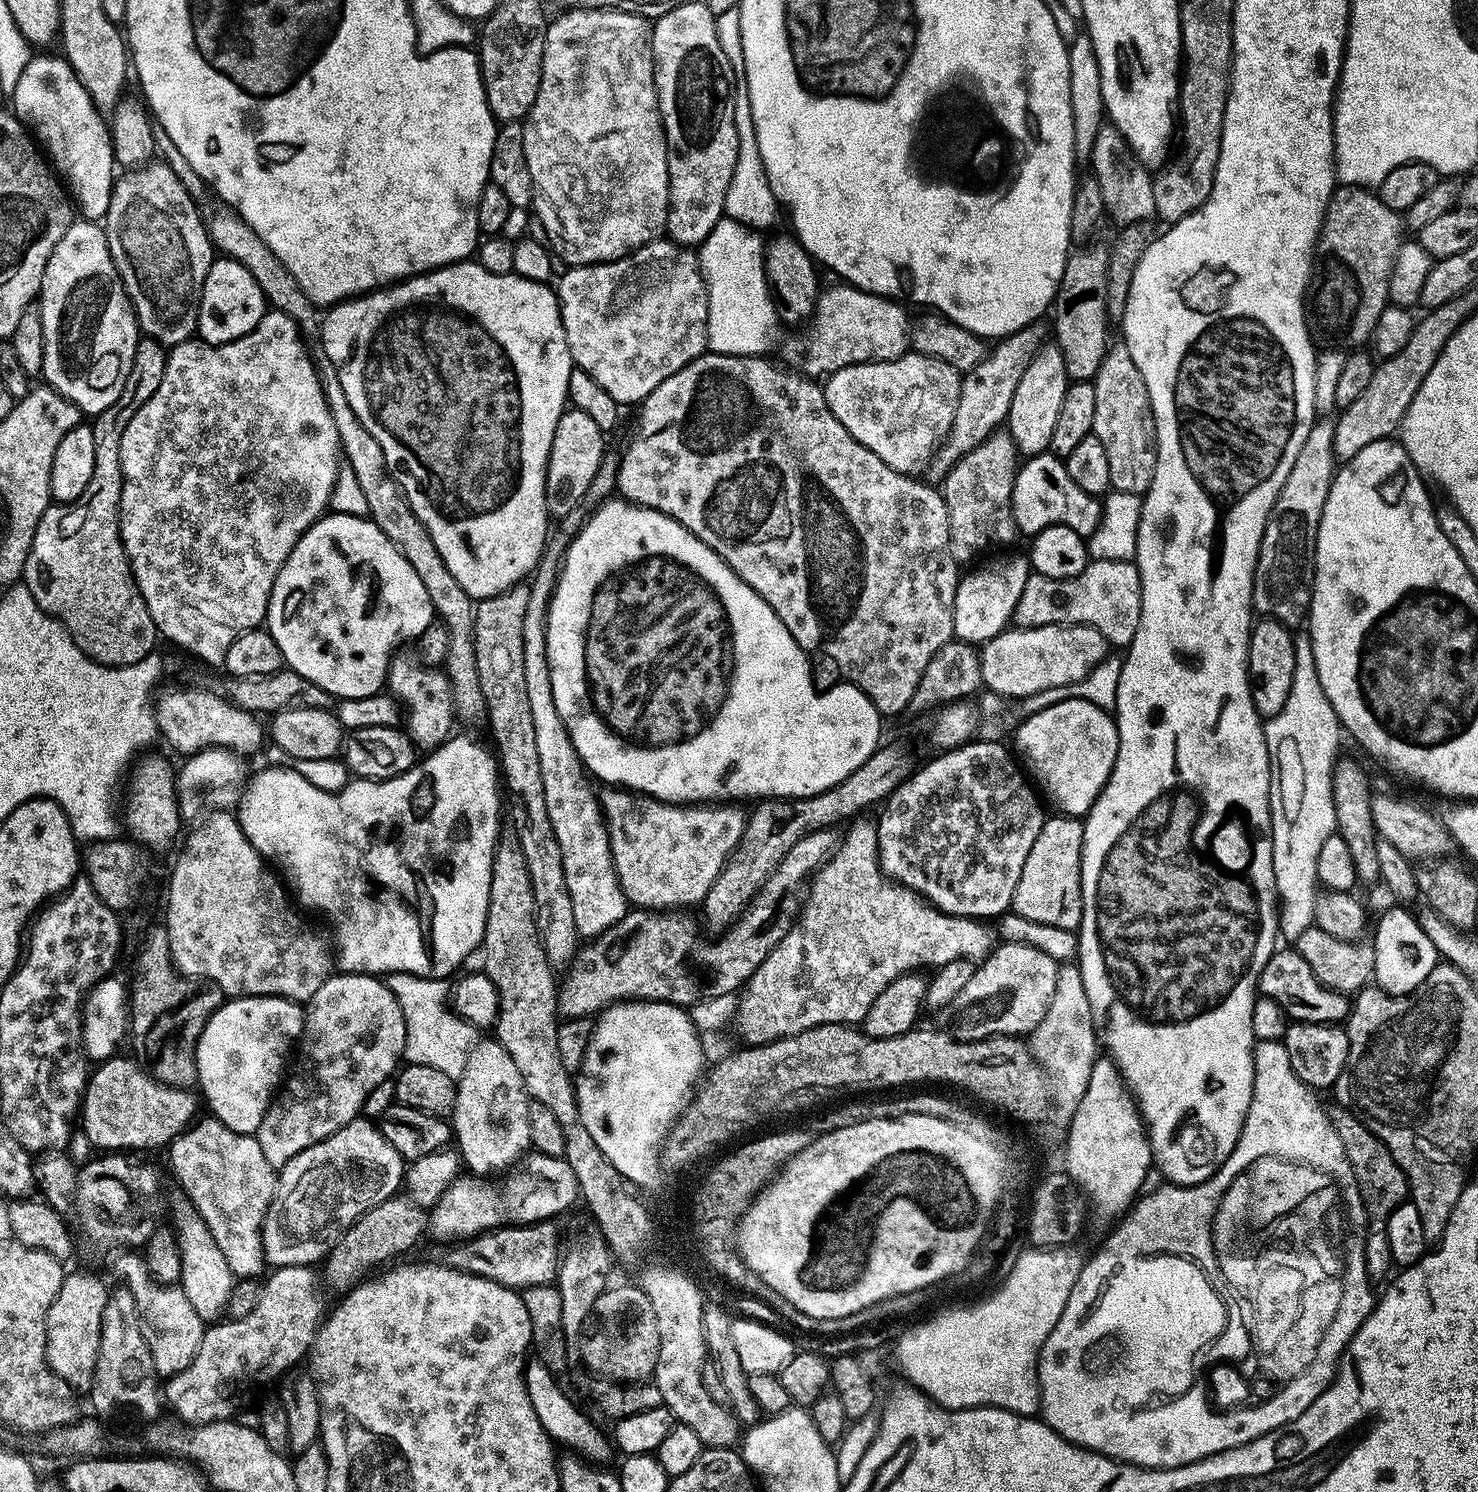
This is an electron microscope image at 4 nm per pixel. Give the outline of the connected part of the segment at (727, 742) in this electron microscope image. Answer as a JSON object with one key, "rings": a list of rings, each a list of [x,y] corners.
{"rings":[[[609,498],[597,508],[600,509],[593,516],[589,515],[581,524],[580,531],[568,541],[568,548],[564,551],[564,558],[560,566],[560,575],[556,578],[556,589],[552,591],[552,597],[548,603],[548,621],[546,622],[546,658],[550,666],[550,686],[554,690],[554,706],[558,706],[558,714],[570,734],[572,744],[576,747],[576,753],[580,755],[585,769],[591,775],[593,772],[598,779],[604,780],[600,782],[605,785],[619,786],[625,790],[653,796],[654,799],[665,800],[668,804],[744,802],[740,800],[756,802],[761,798],[795,798],[818,795],[819,792],[828,791],[835,784],[842,782],[870,758],[881,743],[880,723],[882,723],[882,717],[880,711],[872,705],[870,698],[866,698],[866,694],[862,694],[862,690],[858,690],[858,686],[847,682],[839,682],[840,684],[826,689],[825,692],[816,692],[815,686],[812,685],[812,668],[808,665],[809,653],[800,648],[798,642],[794,642],[790,630],[786,630],[786,626],[782,626],[778,614],[774,614],[774,610],[770,610],[770,606],[766,606],[762,597],[754,590],[750,590],[750,586],[746,586],[746,582],[742,582],[742,578],[738,578],[738,574],[734,574],[734,570],[730,570],[730,566],[726,566],[724,559],[714,550],[710,550],[710,546],[706,546],[706,542],[699,540],[694,533],[686,530],[674,518],[653,508],[642,508],[639,504],[630,504],[623,498]]]}

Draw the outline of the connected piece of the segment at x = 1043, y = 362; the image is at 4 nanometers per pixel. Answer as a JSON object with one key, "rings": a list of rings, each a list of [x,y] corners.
{"rings":[[[1054,342],[1041,344],[1026,366],[1026,374],[1022,374],[1018,381],[1018,390],[1014,390],[1006,421],[1006,431],[1021,457],[1037,456],[1051,449],[1054,426],[1058,423],[1058,410],[1069,383],[1060,348]]]}

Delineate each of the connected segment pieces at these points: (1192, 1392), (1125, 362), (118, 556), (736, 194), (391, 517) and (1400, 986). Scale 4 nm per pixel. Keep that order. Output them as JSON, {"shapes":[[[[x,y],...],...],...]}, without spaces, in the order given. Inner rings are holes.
{"shapes":[[[[1121,1219],[1115,1225],[1115,1228],[1120,1231],[1120,1236],[1116,1236],[1116,1240],[1120,1240],[1120,1248],[1128,1248],[1128,1250],[1122,1252],[1122,1256],[1118,1256],[1120,1252],[1114,1254],[1114,1252],[1106,1250],[1104,1256],[1112,1258],[1112,1262],[1106,1264],[1106,1270],[1102,1270],[1102,1266],[1096,1266],[1092,1255],[1085,1259],[1084,1270],[1078,1274],[1078,1282],[1074,1282],[1074,1290],[1070,1290],[1066,1310],[1062,1314],[1060,1321],[1054,1326],[1054,1330],[1050,1330],[1050,1338],[1046,1338],[1046,1342],[1042,1346],[1038,1365],[1040,1378],[1039,1415],[1044,1423],[1053,1428],[1059,1436],[1069,1440],[1071,1444],[1078,1444],[1081,1448],[1091,1448],[1093,1452],[1101,1452],[1103,1456],[1110,1456],[1114,1460],[1122,1460],[1125,1464],[1137,1464],[1139,1468],[1177,1468],[1178,1466],[1186,1466],[1190,1462],[1198,1462],[1207,1456],[1213,1456],[1219,1452],[1249,1444],[1254,1438],[1264,1436],[1266,1433],[1275,1430],[1275,1428],[1280,1428],[1282,1425],[1290,1423],[1294,1418],[1298,1418],[1311,1406],[1314,1398],[1318,1398],[1318,1394],[1322,1394],[1327,1390],[1332,1379],[1336,1377],[1336,1369],[1344,1351],[1348,1349],[1348,1343],[1352,1341],[1354,1334],[1360,1329],[1364,1319],[1372,1313],[1374,1307],[1373,1285],[1370,1280],[1348,1280],[1348,1312],[1340,1312],[1340,1316],[1336,1316],[1336,1324],[1332,1324],[1332,1332],[1328,1332],[1328,1336],[1324,1337],[1324,1348],[1320,1348],[1320,1356],[1316,1356],[1316,1364],[1312,1364],[1312,1372],[1308,1372],[1308,1376],[1300,1376],[1300,1380],[1296,1380],[1295,1384],[1292,1384],[1292,1387],[1288,1388],[1280,1396],[1280,1400],[1274,1400],[1272,1404],[1265,1405],[1264,1408],[1256,1408],[1256,1412],[1240,1412],[1238,1416],[1206,1416],[1206,1418],[1201,1418],[1197,1399],[1202,1396],[1202,1344],[1206,1344],[1212,1336],[1216,1336],[1216,1332],[1222,1328],[1222,1320],[1224,1320],[1222,1306],[1216,1300],[1214,1284],[1206,1284],[1206,1280],[1202,1278],[1201,1264],[1191,1264],[1186,1258],[1172,1256],[1172,1258],[1146,1260],[1146,1258],[1134,1254],[1136,1248],[1144,1248],[1144,1244],[1148,1244],[1148,1240],[1144,1240],[1144,1236],[1140,1236],[1140,1240],[1136,1240],[1136,1236],[1132,1236],[1132,1240],[1128,1240],[1128,1223],[1124,1219]],[[1084,1292],[1088,1295],[1088,1301],[1085,1304],[1080,1301],[1084,1296]]],[[[1123,342],[1113,343],[1102,358],[1102,366],[1094,381],[1095,409],[1092,435],[1102,442],[1106,450],[1106,463],[1110,465],[1110,482],[1118,492],[1143,497],[1156,469],[1156,419],[1150,406],[1150,394],[1146,390],[1146,382],[1134,366],[1134,358],[1130,358],[1128,345]]],[[[141,338],[134,350],[134,362],[130,374],[126,374],[126,386],[122,386],[122,394],[114,406],[91,421],[94,430],[94,478],[90,478],[86,490],[82,490],[82,498],[69,504],[51,503],[38,522],[38,530],[34,530],[34,542],[28,551],[22,583],[34,596],[34,602],[46,614],[50,614],[74,638],[78,650],[82,650],[91,660],[97,660],[108,668],[125,668],[131,664],[142,662],[152,652],[157,651],[158,633],[154,626],[154,618],[150,618],[150,610],[146,610],[146,602],[136,585],[124,543],[120,537],[120,495],[122,494],[122,430],[126,430],[126,422],[134,418],[134,414],[158,390],[162,383],[162,374],[166,370],[165,345],[157,340]]],[[[732,6],[716,17],[718,43],[722,46],[722,54],[726,54],[726,62],[730,62],[732,71],[732,93],[734,94],[734,126],[738,130],[738,162],[734,162],[734,174],[730,178],[730,186],[726,189],[724,215],[734,222],[742,222],[748,228],[765,230],[776,220],[778,205],[776,195],[770,186],[770,178],[766,178],[766,166],[762,162],[762,150],[758,150],[758,138],[754,130],[754,114],[750,110],[750,94],[746,82],[746,66],[742,54],[742,22],[739,7]]],[[[327,358],[315,361],[316,371],[320,373],[320,385],[324,391],[324,397],[330,410],[330,418],[334,420],[334,426],[338,430],[340,449],[346,466],[354,470],[354,478],[358,478],[358,486],[362,486],[362,494],[366,497],[368,516],[376,523],[378,530],[394,542],[398,554],[414,566],[414,574],[422,578],[422,586],[426,586],[426,594],[430,594],[433,613],[438,620],[445,624],[449,631],[449,650],[445,656],[442,668],[448,673],[448,681],[452,683],[452,707],[455,715],[460,716],[466,723],[472,724],[475,720],[483,721],[486,713],[484,699],[482,698],[482,686],[478,682],[478,668],[474,658],[474,642],[472,641],[472,627],[476,617],[476,604],[471,596],[458,586],[454,574],[446,570],[446,562],[442,562],[442,554],[438,554],[438,546],[434,546],[434,540],[426,530],[422,522],[418,522],[418,516],[408,504],[400,487],[396,485],[391,474],[388,473],[386,458],[382,446],[374,442],[374,438],[358,422],[354,410],[350,410],[350,402],[346,402],[346,394],[342,391],[342,382],[338,382],[336,367]]],[[[1392,908],[1380,921],[1375,921],[1376,940],[1371,941],[1374,950],[1375,983],[1389,996],[1412,996],[1428,983],[1428,976],[1435,970],[1438,957],[1434,942],[1426,938],[1419,919],[1415,915]]]]}

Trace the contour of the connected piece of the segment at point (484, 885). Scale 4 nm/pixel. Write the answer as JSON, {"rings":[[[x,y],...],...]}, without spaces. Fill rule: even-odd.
{"rings":[[[453,735],[451,738],[445,740],[440,747],[431,749],[431,751],[425,755],[428,757],[426,757],[421,764],[420,761],[413,763],[410,770],[406,770],[394,778],[390,778],[389,780],[361,780],[356,778],[347,784],[341,792],[327,792],[318,786],[314,786],[310,782],[306,782],[306,778],[302,778],[302,776],[290,766],[288,766],[288,768],[264,768],[257,776],[255,773],[255,775],[245,783],[244,794],[241,796],[238,805],[240,828],[246,834],[250,846],[254,846],[254,850],[258,850],[258,854],[264,857],[265,861],[267,861],[267,863],[282,877],[283,883],[286,885],[287,891],[294,897],[295,903],[299,905],[301,909],[309,908],[312,912],[321,912],[321,914],[332,923],[333,933],[331,932],[331,935],[334,937],[334,964],[340,972],[362,972],[365,974],[405,972],[410,975],[423,976],[426,979],[443,980],[450,977],[449,975],[451,972],[454,971],[455,968],[475,950],[475,948],[477,951],[484,943],[484,931],[486,930],[486,918],[488,917],[488,903],[490,902],[490,882],[492,881],[492,855],[496,849],[498,835],[502,830],[502,825],[500,825],[500,792],[502,796],[502,780],[498,775],[498,761],[489,749],[487,752],[478,741],[471,740],[468,736],[455,736],[456,735]]]}

